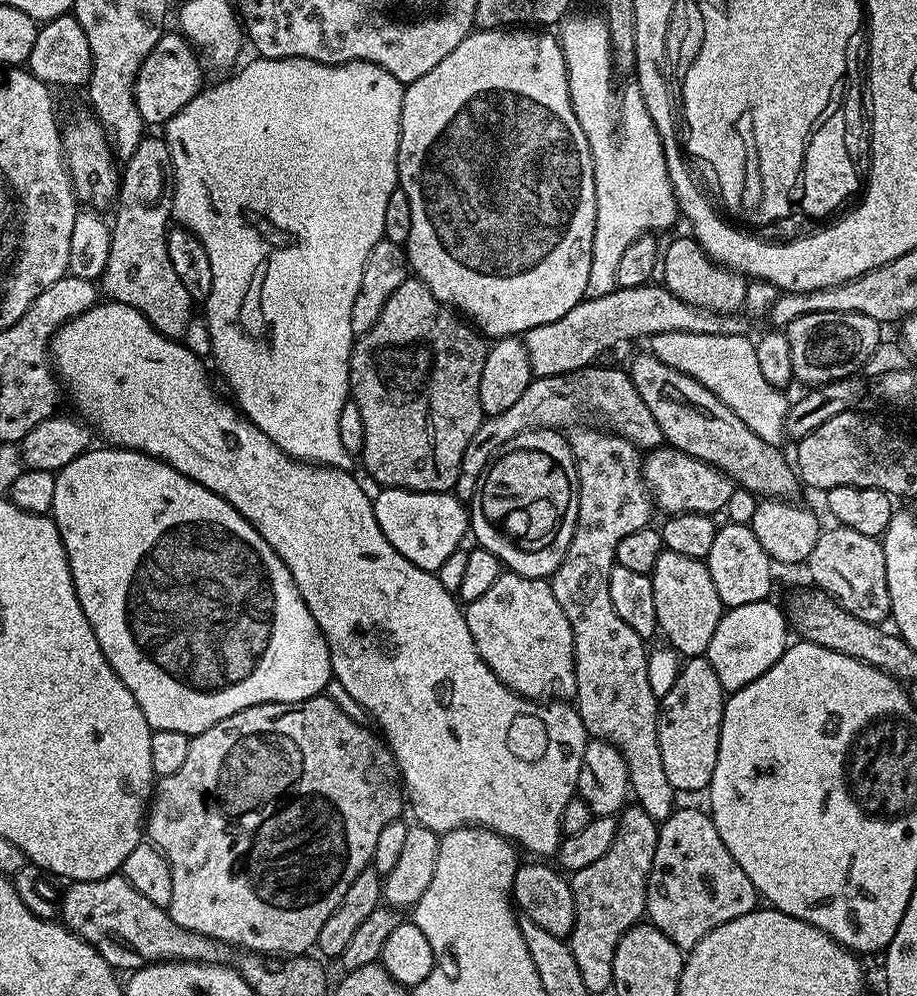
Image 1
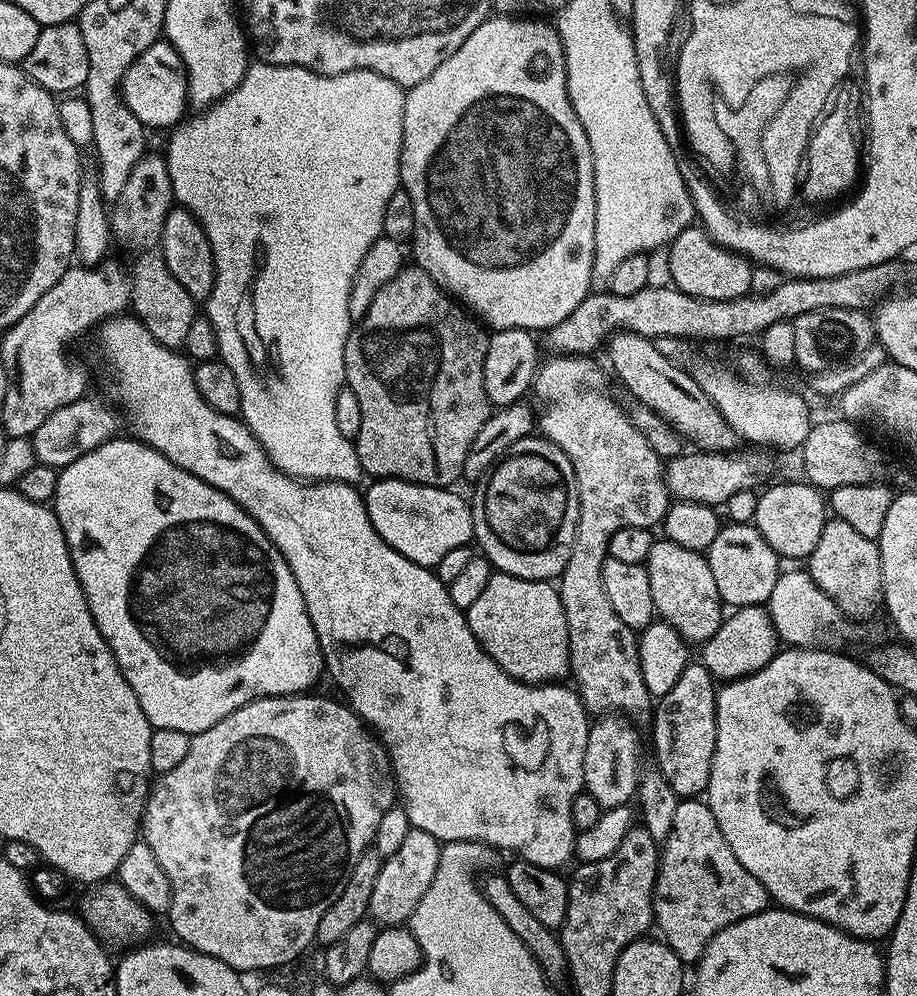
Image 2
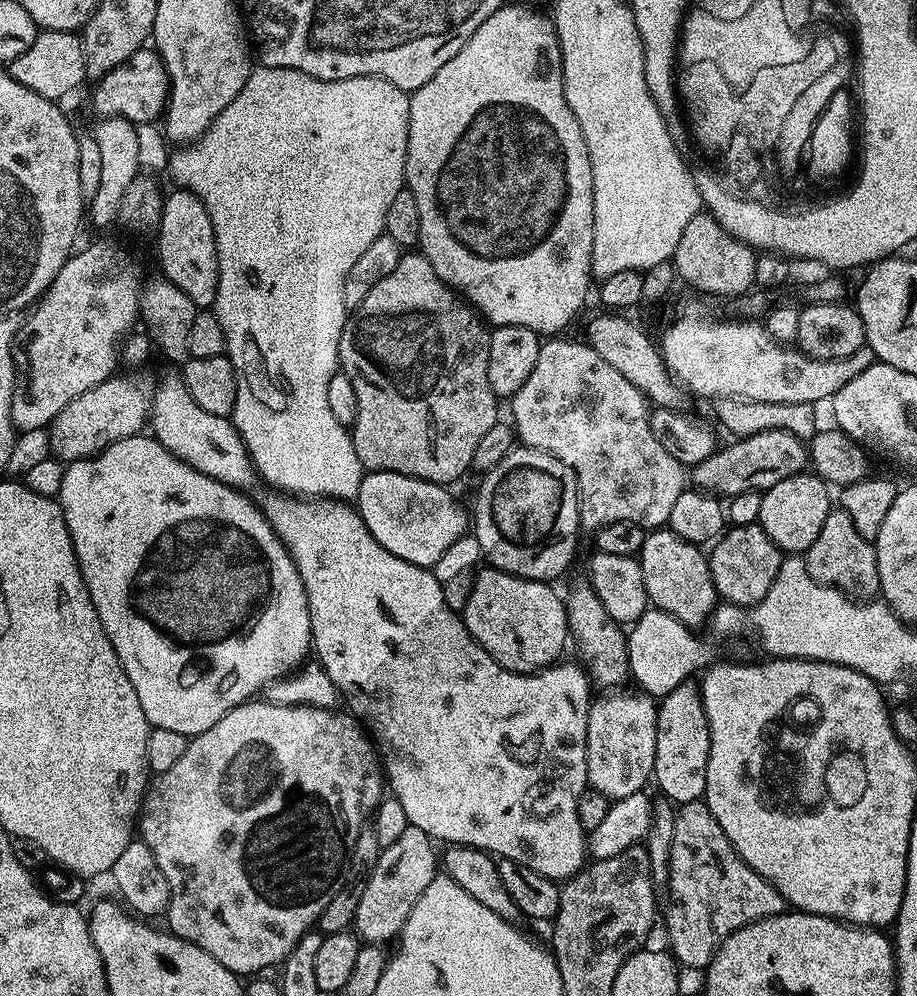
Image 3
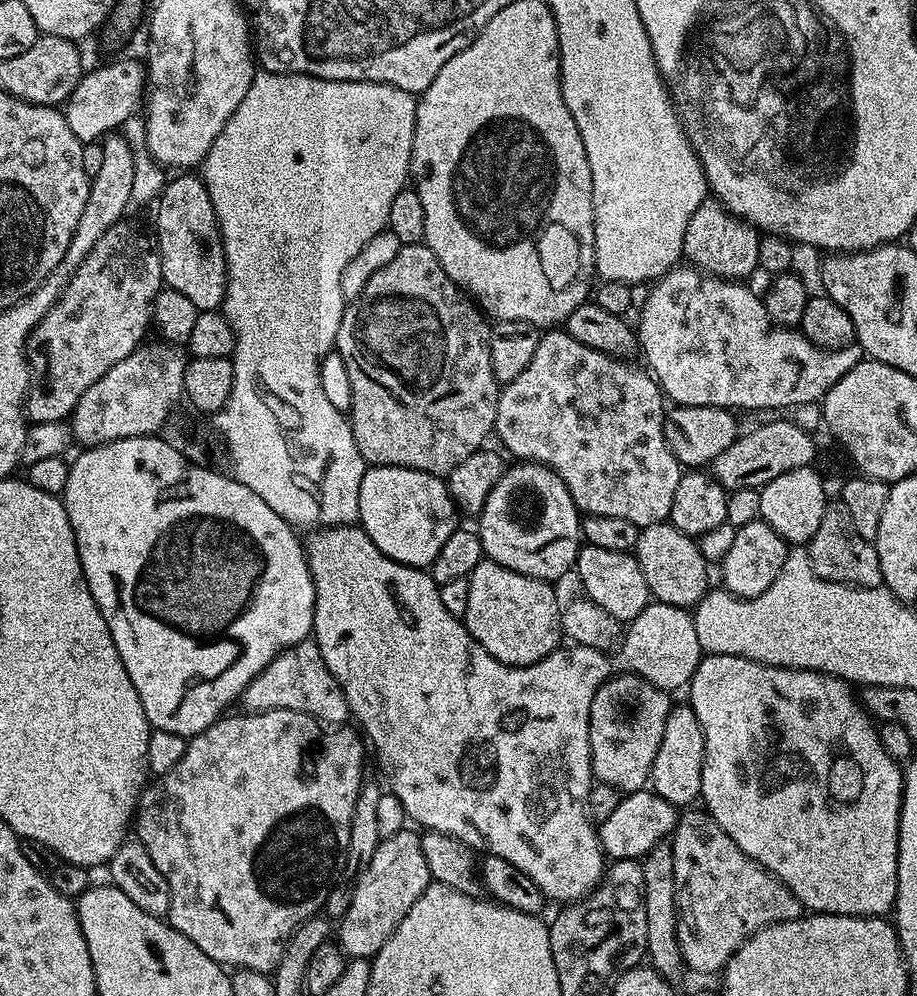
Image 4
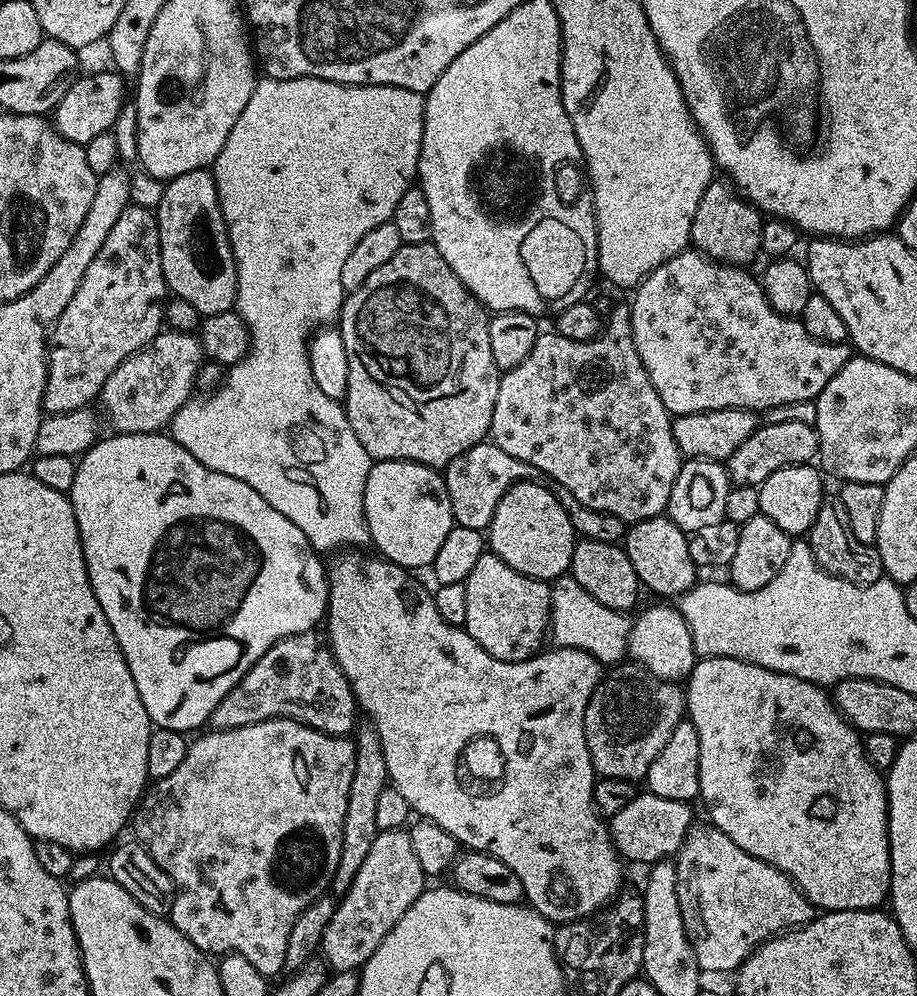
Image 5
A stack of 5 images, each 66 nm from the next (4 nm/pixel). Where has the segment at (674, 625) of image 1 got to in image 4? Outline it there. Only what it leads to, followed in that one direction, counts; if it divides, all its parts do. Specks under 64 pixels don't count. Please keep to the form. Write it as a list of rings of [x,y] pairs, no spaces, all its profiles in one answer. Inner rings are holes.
[[[670,522],[646,524],[641,527],[634,555],[638,566],[642,566],[648,595],[653,601],[692,610],[707,594],[710,590],[708,564],[696,544],[699,543],[693,537],[687,536]]]

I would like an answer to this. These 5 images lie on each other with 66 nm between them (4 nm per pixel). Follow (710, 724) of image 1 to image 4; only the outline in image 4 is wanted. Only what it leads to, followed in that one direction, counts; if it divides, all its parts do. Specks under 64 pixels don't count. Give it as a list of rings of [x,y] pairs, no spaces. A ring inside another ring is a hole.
[[[687,702],[677,703],[666,718],[666,730],[662,730],[662,742],[654,758],[650,777],[651,791],[656,792],[666,802],[677,806],[692,806],[701,799],[702,762],[706,738],[698,714],[694,714],[692,705]]]

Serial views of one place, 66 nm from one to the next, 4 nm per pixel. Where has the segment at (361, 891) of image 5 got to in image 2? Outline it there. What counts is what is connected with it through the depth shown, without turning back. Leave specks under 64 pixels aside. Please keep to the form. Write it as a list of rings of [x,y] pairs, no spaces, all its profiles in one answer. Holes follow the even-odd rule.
[[[412,828],[406,834],[402,846],[398,846],[394,854],[383,857],[368,907],[368,916],[377,925],[400,926],[411,921],[418,902],[422,902],[422,894],[426,894],[426,890],[430,890],[430,882],[434,882],[441,847],[441,841],[436,840],[434,834]]]

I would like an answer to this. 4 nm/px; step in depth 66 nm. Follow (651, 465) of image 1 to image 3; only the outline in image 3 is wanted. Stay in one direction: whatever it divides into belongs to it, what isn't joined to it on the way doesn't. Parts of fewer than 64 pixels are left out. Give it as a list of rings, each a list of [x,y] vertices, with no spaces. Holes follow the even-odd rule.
[[[762,430],[762,434],[733,439],[732,444],[717,447],[702,462],[691,465],[690,480],[697,489],[717,498],[731,498],[743,492],[760,492],[782,482],[787,476],[799,476],[809,467],[810,452],[805,441],[786,430]]]

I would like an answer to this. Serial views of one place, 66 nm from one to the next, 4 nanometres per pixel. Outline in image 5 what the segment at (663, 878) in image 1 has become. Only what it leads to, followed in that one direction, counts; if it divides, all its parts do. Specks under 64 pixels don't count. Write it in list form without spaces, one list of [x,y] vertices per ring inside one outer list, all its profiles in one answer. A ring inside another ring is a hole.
[[[711,822],[697,823],[688,832],[688,837],[684,840],[684,845],[681,846],[678,855],[675,857],[674,863],[678,870],[678,886],[680,887],[680,894],[683,903],[686,905],[686,920],[690,925],[688,930],[688,937],[690,938],[690,946],[694,950],[694,958],[698,958],[698,966],[701,972],[704,971],[726,971],[735,973],[743,964],[746,957],[751,956],[755,948],[760,947],[761,944],[771,940],[773,936],[779,936],[791,929],[802,928],[814,918],[814,909],[808,899],[804,897],[803,892],[800,891],[799,886],[791,880],[788,875],[782,870],[778,870],[774,866],[770,866],[761,860],[755,860],[750,854],[746,854],[742,850],[742,846],[738,846],[726,834],[722,834],[722,830],[718,830],[716,825]]]

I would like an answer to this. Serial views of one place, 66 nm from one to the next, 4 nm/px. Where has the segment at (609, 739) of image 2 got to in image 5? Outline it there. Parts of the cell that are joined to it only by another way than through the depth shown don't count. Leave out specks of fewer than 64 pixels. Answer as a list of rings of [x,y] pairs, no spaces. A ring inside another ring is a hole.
[[[635,662],[613,667],[592,692],[586,706],[584,733],[592,767],[600,776],[643,781],[650,762],[670,742],[674,726],[686,716],[686,692],[677,681],[663,680]]]

